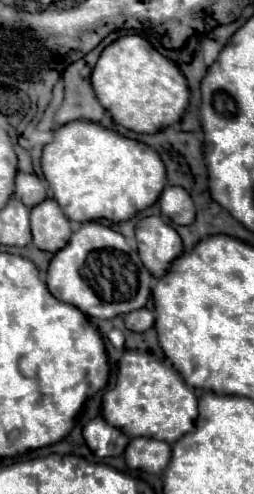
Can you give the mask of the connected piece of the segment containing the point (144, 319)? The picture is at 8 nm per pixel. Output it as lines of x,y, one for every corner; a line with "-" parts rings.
142,307
142,309
136,309
136,311
128,313
124,317
124,323
126,323
126,329
142,333
142,331
146,331
146,329
150,329
154,325
154,313
148,311
146,307

